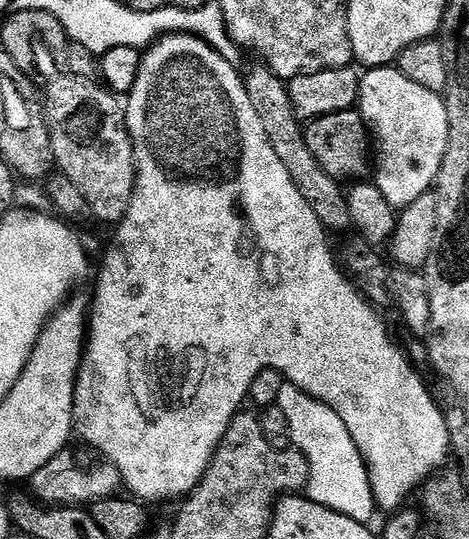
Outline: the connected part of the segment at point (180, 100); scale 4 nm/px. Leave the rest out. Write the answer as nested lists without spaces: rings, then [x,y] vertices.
[[[165,35],[163,39],[157,39],[151,47],[143,52],[140,60],[140,68],[138,69],[138,81],[134,81],[134,89],[126,97],[126,110],[124,113],[124,119],[128,123],[128,132],[132,138],[132,155],[136,158],[136,188],[128,206],[128,214],[120,220],[118,226],[115,228],[115,231],[117,230],[116,236],[113,237],[112,244],[109,245],[108,252],[105,253],[104,260],[100,263],[100,276],[96,279],[96,296],[91,296],[90,299],[88,337],[84,344],[84,356],[80,362],[80,372],[76,378],[76,392],[74,393],[75,434],[77,436],[81,435],[100,454],[97,456],[103,457],[107,462],[116,466],[120,474],[121,484],[127,490],[129,487],[133,491],[129,492],[137,500],[143,501],[148,505],[153,505],[152,503],[164,503],[167,499],[177,499],[177,501],[180,501],[191,495],[193,489],[202,481],[206,469],[211,465],[212,459],[216,456],[216,450],[224,442],[226,429],[230,429],[232,419],[236,415],[241,414],[243,407],[240,406],[246,403],[248,399],[248,390],[250,389],[250,385],[254,385],[254,377],[258,377],[258,373],[262,373],[266,369],[274,369],[275,371],[282,371],[287,382],[292,383],[298,389],[302,389],[310,397],[314,397],[318,401],[330,405],[334,409],[334,413],[338,413],[338,417],[342,417],[342,422],[346,425],[346,429],[350,429],[350,437],[354,437],[354,445],[358,445],[358,453],[362,453],[362,461],[368,470],[370,489],[376,498],[377,508],[381,512],[388,511],[387,513],[395,513],[407,504],[404,502],[415,491],[417,494],[429,479],[445,470],[444,462],[450,459],[452,445],[450,433],[447,431],[446,421],[444,420],[444,412],[438,399],[435,399],[428,392],[428,387],[424,384],[423,377],[416,372],[419,370],[414,366],[412,360],[408,358],[405,348],[403,346],[399,347],[392,340],[392,335],[388,332],[387,325],[380,320],[380,311],[361,294],[361,291],[353,283],[352,279],[342,270],[341,264],[339,262],[336,264],[336,259],[332,256],[332,247],[328,244],[328,238],[330,238],[329,232],[318,221],[318,213],[314,213],[314,209],[310,209],[306,197],[302,197],[298,185],[294,185],[294,177],[290,177],[290,173],[286,169],[286,165],[282,165],[278,153],[274,153],[274,145],[270,145],[270,137],[266,137],[266,129],[262,129],[262,117],[258,117],[258,112],[254,109],[254,105],[250,105],[250,97],[244,88],[244,80],[241,72],[239,70],[236,72],[236,70],[237,68],[233,63],[223,59],[210,44],[196,35]]]

